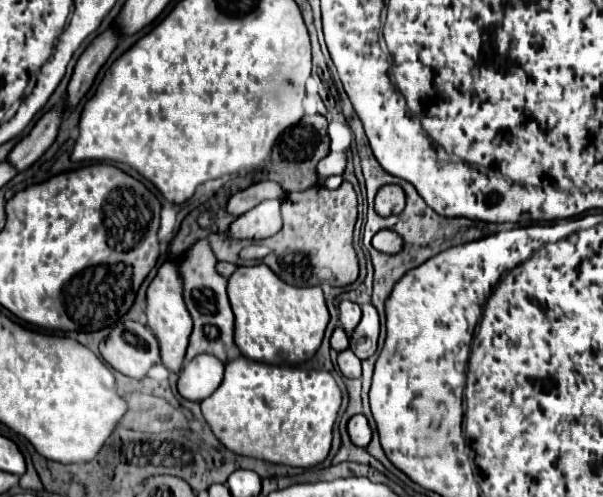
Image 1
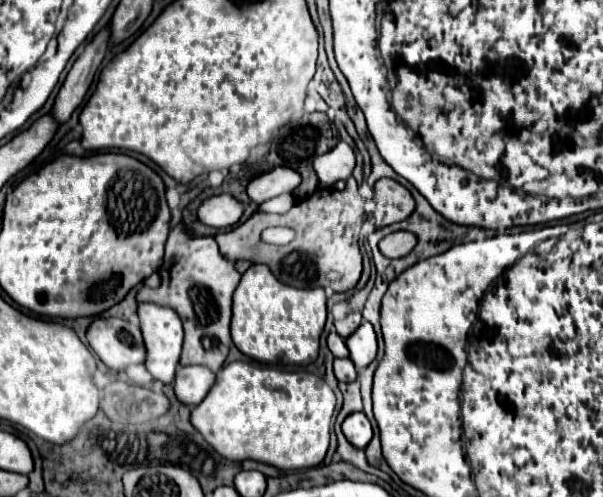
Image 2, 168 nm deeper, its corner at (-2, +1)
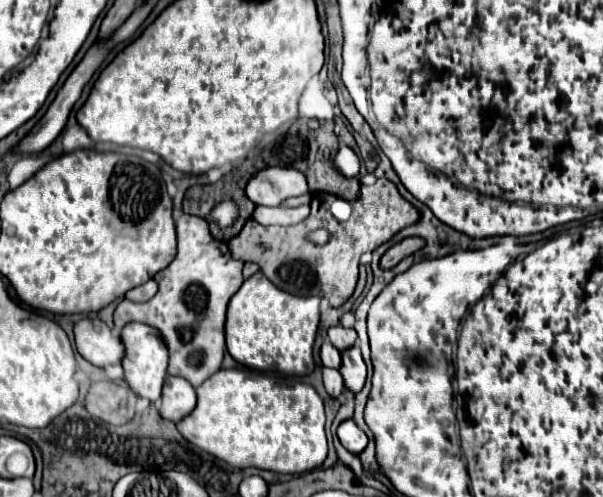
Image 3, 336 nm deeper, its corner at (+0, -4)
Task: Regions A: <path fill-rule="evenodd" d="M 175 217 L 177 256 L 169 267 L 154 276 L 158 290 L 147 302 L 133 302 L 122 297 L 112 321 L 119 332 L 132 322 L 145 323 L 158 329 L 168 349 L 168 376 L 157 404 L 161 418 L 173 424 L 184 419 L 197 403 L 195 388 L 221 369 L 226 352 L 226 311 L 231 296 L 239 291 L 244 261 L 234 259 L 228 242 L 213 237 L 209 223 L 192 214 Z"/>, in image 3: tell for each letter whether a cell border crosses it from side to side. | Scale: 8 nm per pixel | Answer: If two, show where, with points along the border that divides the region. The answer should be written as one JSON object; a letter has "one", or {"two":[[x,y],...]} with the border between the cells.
{"A":{"two":[[168,375],[181,376],[194,388]]}}

